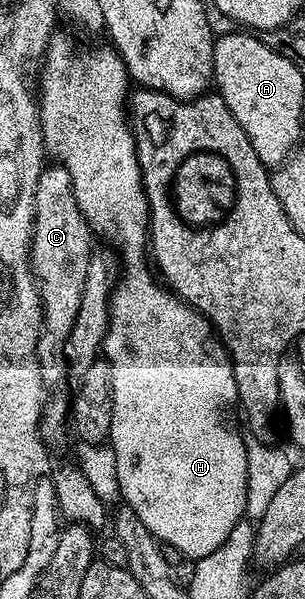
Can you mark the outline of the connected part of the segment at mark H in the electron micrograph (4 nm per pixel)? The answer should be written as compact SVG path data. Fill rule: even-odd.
M56 40L47 46L46 54L41 62L41 68L37 73L37 100L39 103L39 122L41 123L41 135L43 136L43 148L48 158L54 159L58 164L64 165L69 171L69 179L73 195L77 201L77 207L81 215L86 219L96 238L104 237L111 245L119 245L118 256L121 258L121 276L117 281L117 288L111 294L110 320L107 323L107 334L103 337L102 356L111 371L111 402L113 403L113 419L111 420L111 435L109 444L115 452L117 459L117 479L119 480L119 497L149 527L149 531L155 540L163 545L171 545L185 556L198 559L217 551L221 543L233 531L235 524L244 520L244 509L246 507L246 447L244 445L244 434L235 430L235 421L231 418L231 405L238 402L237 383L233 379L233 367L227 351L223 347L216 332L211 327L211 322L206 317L186 305L184 301L175 296L170 289L164 287L157 280L152 266L149 264L149 218L147 215L147 196L143 190L143 176L135 150L135 136L131 134L131 123L129 120L129 78L125 63L120 59L119 52L110 44L104 43L96 49L89 49L82 53L77 60L75 53L65 42Z

